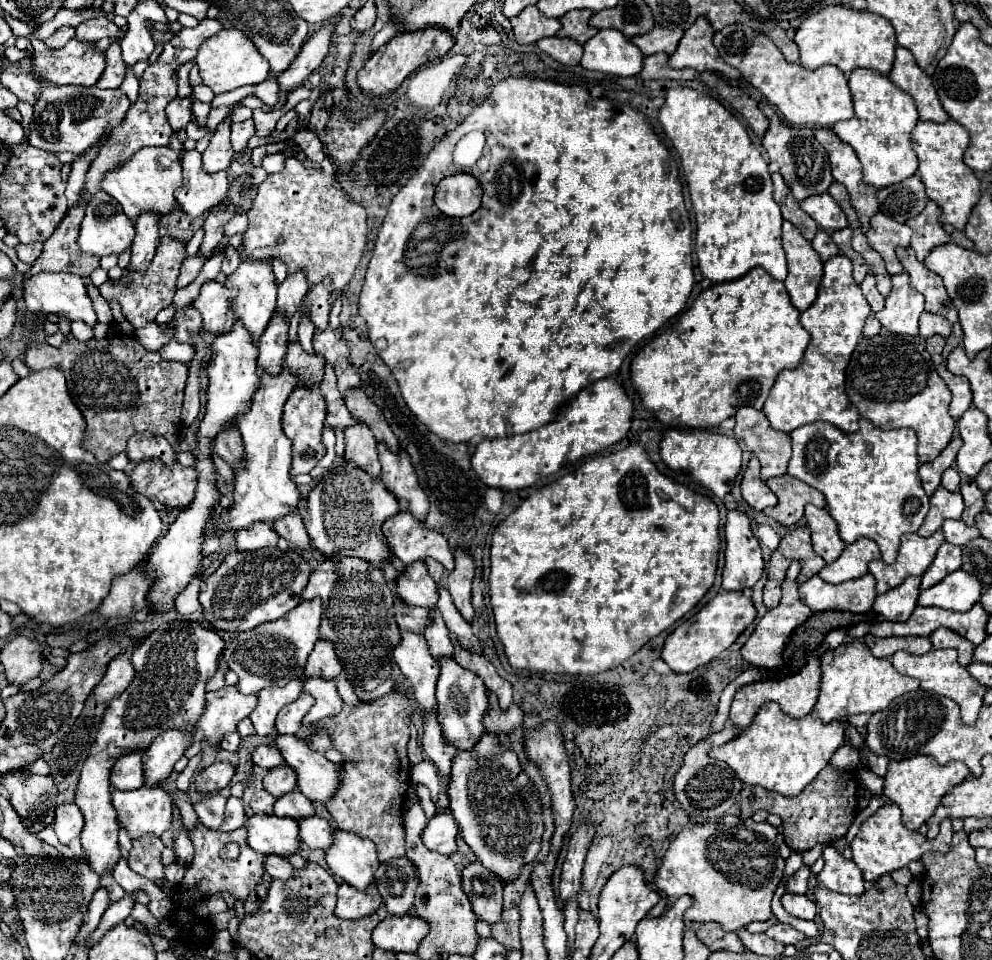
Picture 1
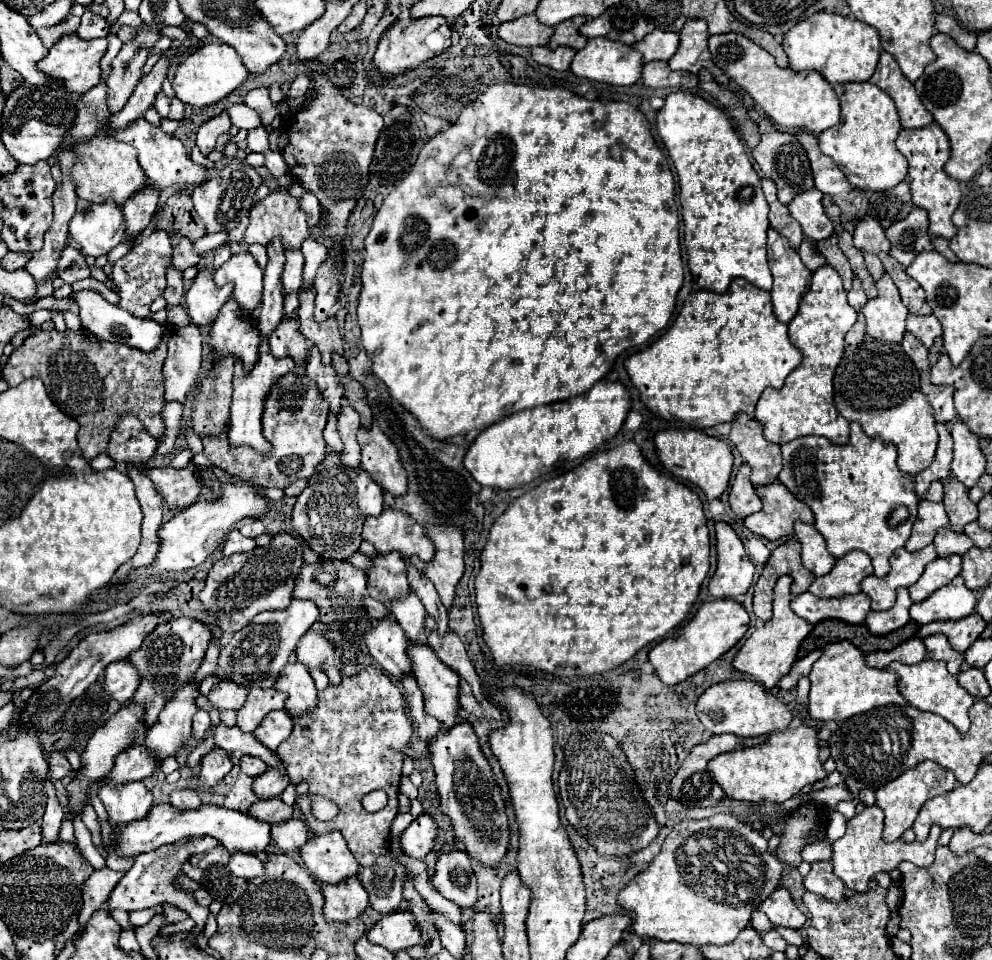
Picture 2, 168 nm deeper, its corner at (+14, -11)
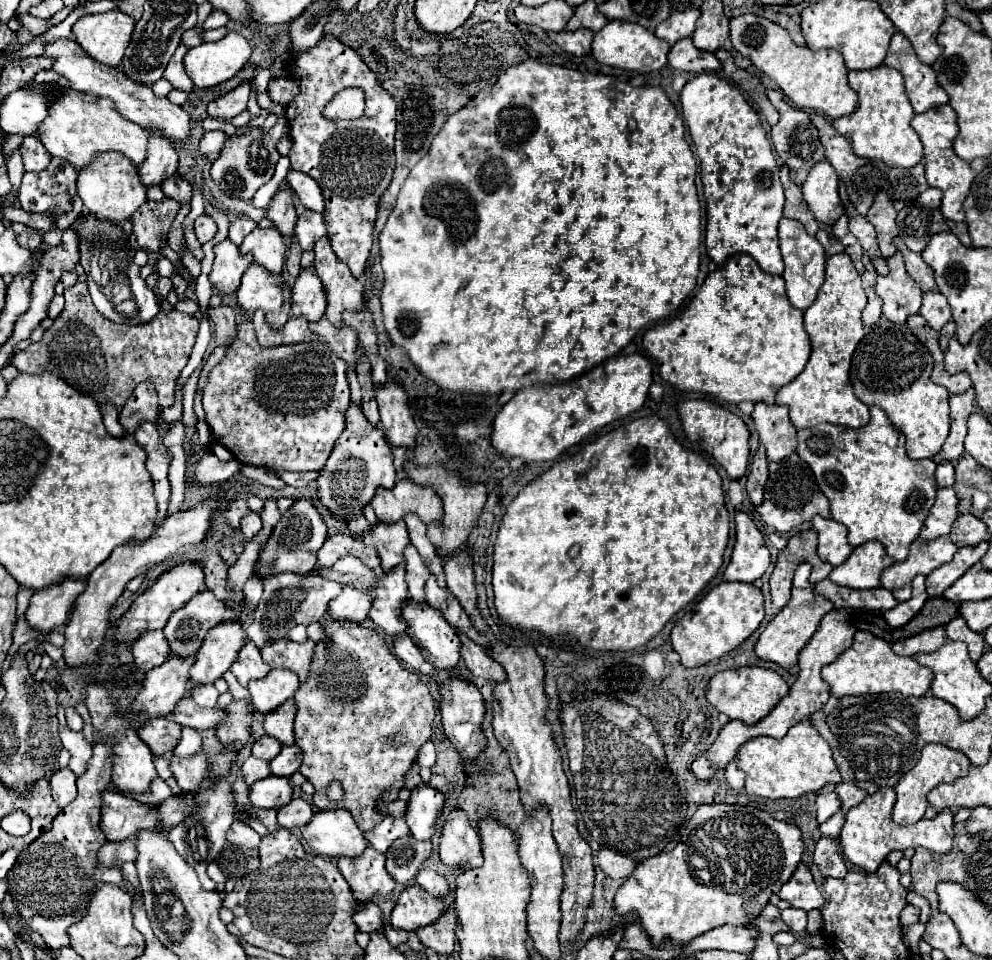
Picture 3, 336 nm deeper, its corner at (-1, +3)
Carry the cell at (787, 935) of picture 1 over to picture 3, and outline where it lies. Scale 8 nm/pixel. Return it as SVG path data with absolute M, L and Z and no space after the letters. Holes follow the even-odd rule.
M787 908L783 910L783 920L787 922L787 926L791 926L793 934L803 934L807 926L807 912L797 908Z

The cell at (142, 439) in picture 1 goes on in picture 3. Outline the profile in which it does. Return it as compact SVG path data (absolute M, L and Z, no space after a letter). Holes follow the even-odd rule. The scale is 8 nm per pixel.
M141 382L133 390L133 394L125 402L125 406L121 408L119 422L123 424L123 428L129 434L133 434L141 420L157 422L157 418L159 418L159 404L157 404L155 386L151 382Z

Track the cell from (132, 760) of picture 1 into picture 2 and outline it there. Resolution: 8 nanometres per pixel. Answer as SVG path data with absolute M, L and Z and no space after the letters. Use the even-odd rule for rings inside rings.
M144 744L136 748L126 748L124 752L116 756L112 770L108 772L108 776L104 776L104 782L108 786L124 786L130 782L142 782L156 768L156 760L152 756L154 754L150 754Z

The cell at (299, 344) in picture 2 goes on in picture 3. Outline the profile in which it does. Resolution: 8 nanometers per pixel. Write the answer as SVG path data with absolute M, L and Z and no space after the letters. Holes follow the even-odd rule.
M301 268L297 282L293 286L293 306L291 316L303 316L309 322L315 322L323 316L327 306L327 296L323 294L323 284L315 274L315 268Z

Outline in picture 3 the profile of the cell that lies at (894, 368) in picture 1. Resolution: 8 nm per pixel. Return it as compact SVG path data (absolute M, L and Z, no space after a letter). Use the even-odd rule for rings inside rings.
M879 322L859 342L851 362L855 396L867 406L879 406L907 438L911 460L933 458L949 434L949 392L931 382L933 358L905 324Z

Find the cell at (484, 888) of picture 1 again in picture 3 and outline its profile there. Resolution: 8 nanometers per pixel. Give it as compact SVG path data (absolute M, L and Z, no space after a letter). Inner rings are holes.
M461 808L453 810L441 828L439 856L447 866L477 868L483 864L479 832Z

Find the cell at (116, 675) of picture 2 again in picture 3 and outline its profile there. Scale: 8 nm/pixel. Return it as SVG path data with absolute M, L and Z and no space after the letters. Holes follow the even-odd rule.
M161 630L145 632L133 642L135 664L145 672L163 664L169 658L169 654L171 652L169 652L169 646L167 646L167 638L163 638Z

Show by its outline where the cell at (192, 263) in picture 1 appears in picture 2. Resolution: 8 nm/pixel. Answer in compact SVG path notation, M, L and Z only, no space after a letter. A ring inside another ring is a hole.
M180 238L180 242L174 248L174 256L172 256L172 266L176 270L186 270L190 266L196 266L200 262L200 256L192 250L192 242L188 238Z

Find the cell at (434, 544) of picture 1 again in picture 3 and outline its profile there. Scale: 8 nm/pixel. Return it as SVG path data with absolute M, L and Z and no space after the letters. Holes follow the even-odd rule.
M409 478L397 480L391 490L377 490L371 506L379 520L383 522L397 522L407 512L419 514L425 524L443 518L441 502L435 490L429 486L419 486Z

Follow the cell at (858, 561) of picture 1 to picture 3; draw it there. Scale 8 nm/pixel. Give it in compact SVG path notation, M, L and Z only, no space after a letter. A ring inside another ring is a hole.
M871 540L867 544L853 548L853 554L841 566L833 568L829 578L835 584L843 584L847 588L857 588L857 590L879 588L881 572L893 562L895 560L887 556L883 544Z

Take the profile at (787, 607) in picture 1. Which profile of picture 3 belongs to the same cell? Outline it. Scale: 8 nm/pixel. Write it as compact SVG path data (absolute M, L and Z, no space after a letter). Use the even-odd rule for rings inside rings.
M807 562L799 564L799 568L795 570L793 592L791 592L789 604L767 624L767 628L761 632L761 636L759 636L757 644L755 644L755 652L757 652L757 656L761 660L775 662L781 668L785 668L789 674L797 674L799 672L799 666L797 666L799 652L805 648L805 644L815 634L821 618L833 608L833 604L829 604L829 600L825 600L821 596L815 596L813 584L809 582L809 574L811 574L811 566Z

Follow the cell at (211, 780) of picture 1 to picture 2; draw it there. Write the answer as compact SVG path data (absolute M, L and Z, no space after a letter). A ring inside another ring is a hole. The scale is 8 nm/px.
M216 748L202 758L202 770L198 774L198 782L202 788L212 788L222 782L222 778L232 770L232 760L226 750Z

